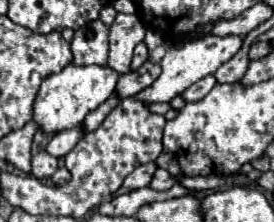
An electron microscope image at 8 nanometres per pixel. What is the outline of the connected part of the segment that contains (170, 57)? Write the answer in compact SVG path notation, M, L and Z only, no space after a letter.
M149 28L147 36L145 36L145 44L149 48L149 52L155 48L155 44L161 44L165 48L165 56L161 58L161 76L147 88L143 88L141 92L135 94L135 98L143 104L153 104L153 102L169 102L171 98L183 94L191 84L195 84L197 80L209 76L209 74L215 74L215 70L225 64L231 56L235 56L243 44L243 40L239 36L229 36L229 38L217 38L217 36L205 36L205 38L199 38L199 40L193 40L189 42L189 46L173 46L161 32Z

